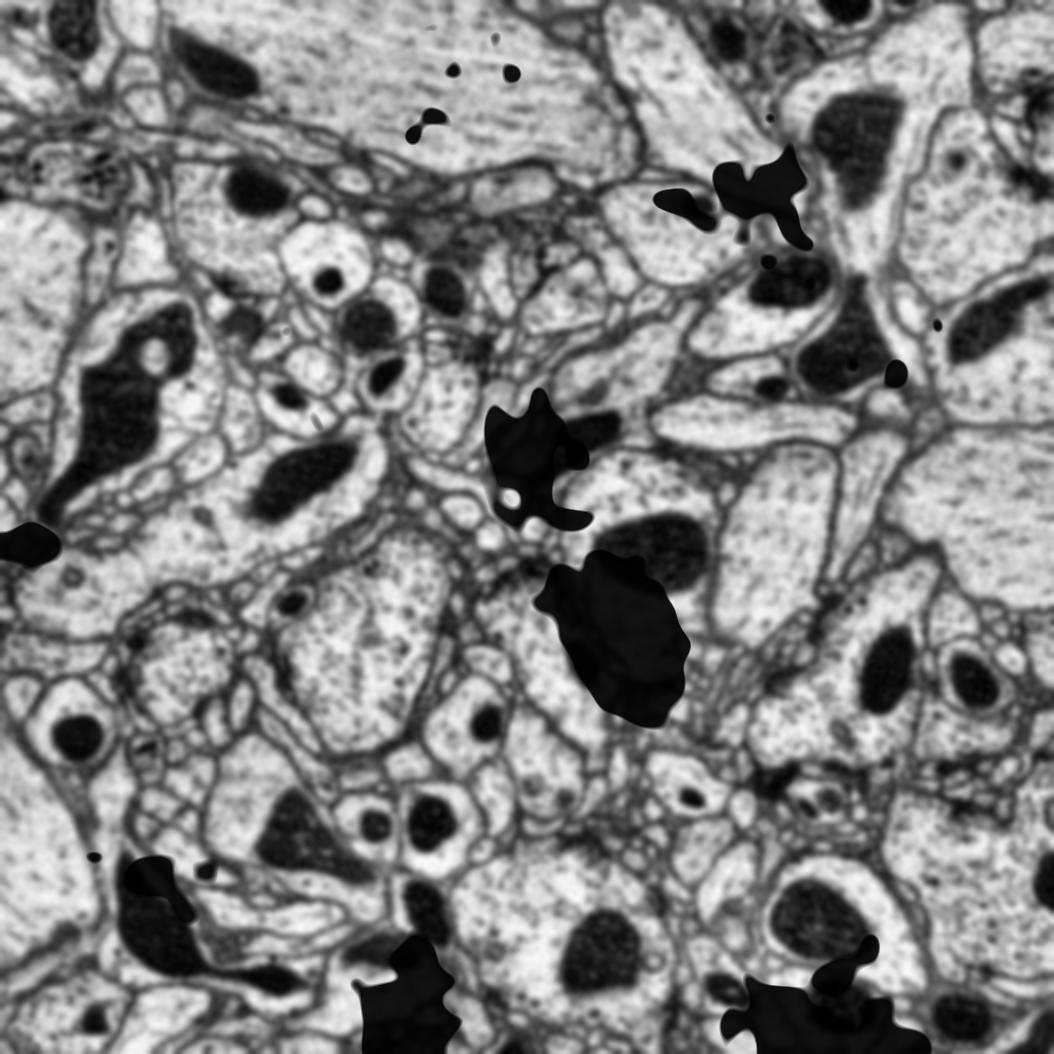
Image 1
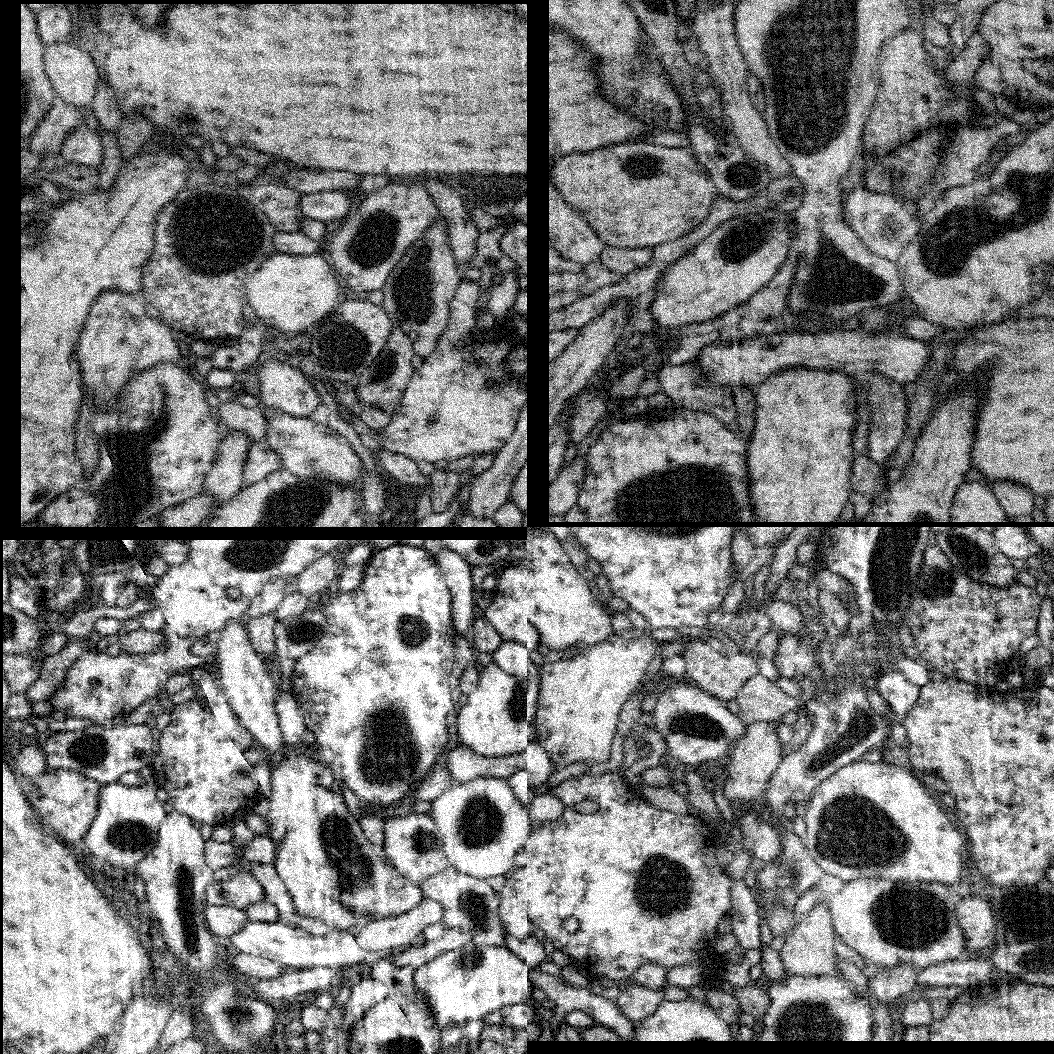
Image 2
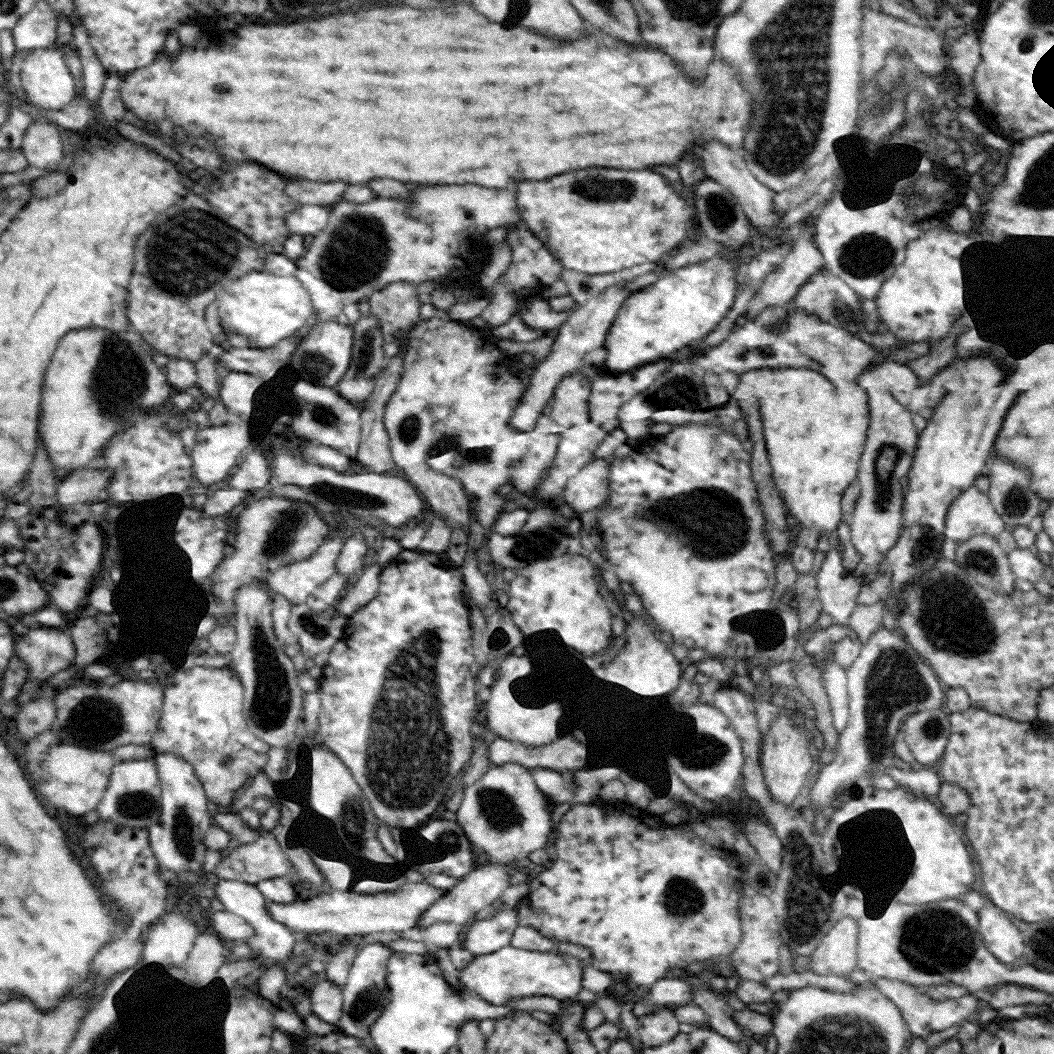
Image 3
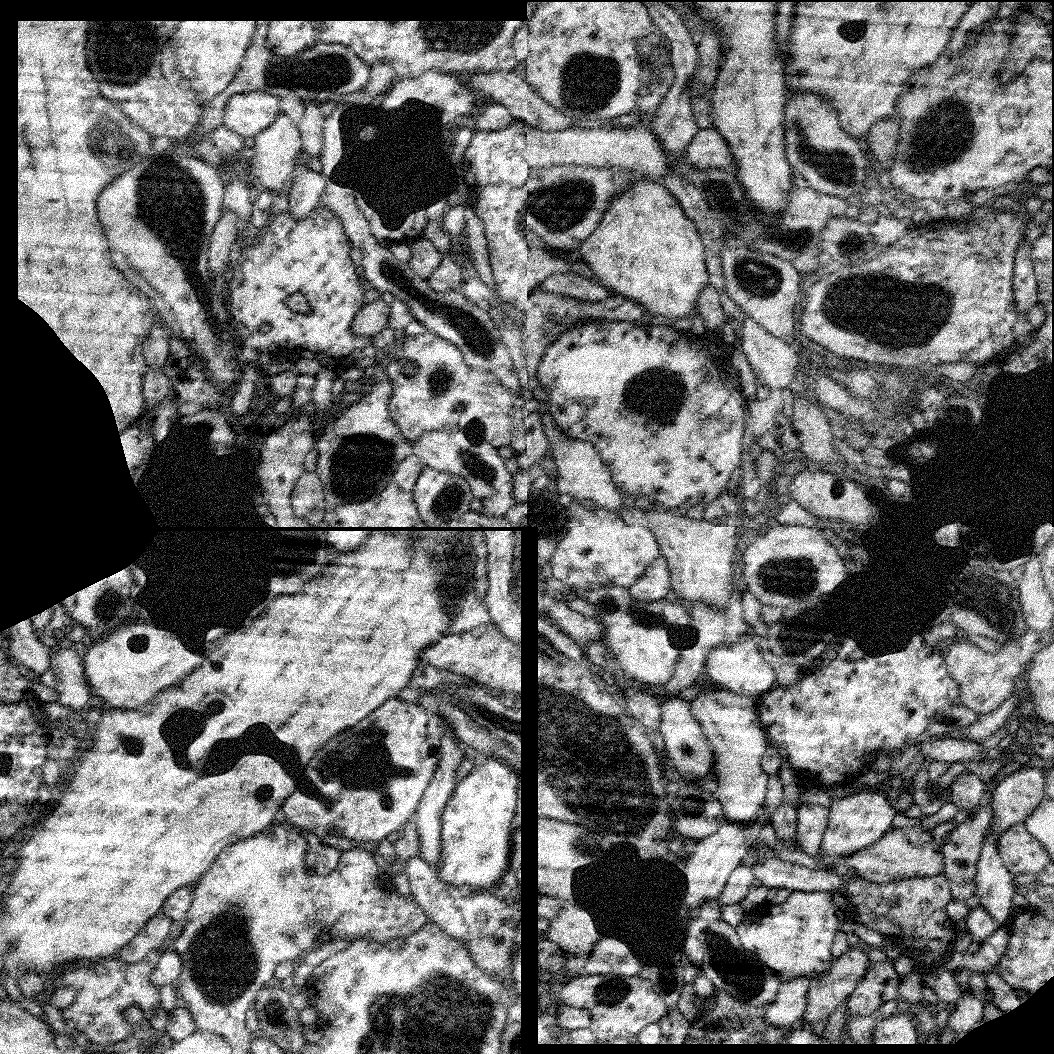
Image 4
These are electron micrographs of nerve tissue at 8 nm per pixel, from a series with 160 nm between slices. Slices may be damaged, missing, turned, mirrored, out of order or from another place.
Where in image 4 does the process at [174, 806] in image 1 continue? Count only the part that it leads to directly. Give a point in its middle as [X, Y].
[577, 928]

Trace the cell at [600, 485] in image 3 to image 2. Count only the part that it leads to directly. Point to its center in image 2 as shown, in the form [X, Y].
[561, 496]

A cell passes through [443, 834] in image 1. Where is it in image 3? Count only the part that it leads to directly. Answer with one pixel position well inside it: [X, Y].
[505, 815]

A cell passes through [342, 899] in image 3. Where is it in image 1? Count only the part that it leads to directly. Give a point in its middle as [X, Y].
[184, 855]

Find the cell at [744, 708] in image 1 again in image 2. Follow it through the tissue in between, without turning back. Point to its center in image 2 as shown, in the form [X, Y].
[721, 677]

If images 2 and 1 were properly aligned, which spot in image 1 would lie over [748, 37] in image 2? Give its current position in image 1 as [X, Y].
[810, 99]

